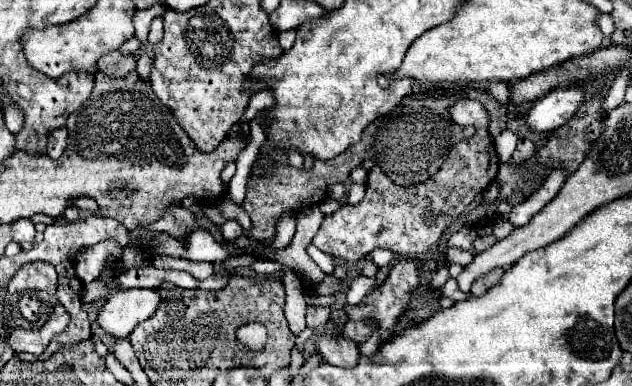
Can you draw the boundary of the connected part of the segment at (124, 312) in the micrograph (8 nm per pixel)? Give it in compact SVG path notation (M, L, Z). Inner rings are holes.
M130 288L112 294L100 310L98 324L104 332L126 338L140 322L148 320L160 304L156 288Z

